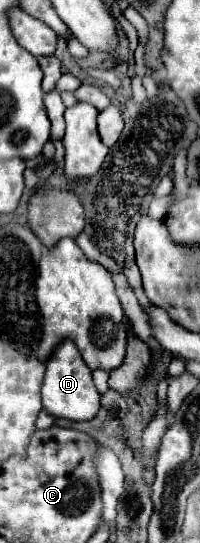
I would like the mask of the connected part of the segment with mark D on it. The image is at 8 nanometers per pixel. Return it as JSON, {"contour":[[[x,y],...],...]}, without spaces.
{"contour":[[[72,341],[56,347],[56,353],[46,363],[46,375],[42,385],[42,405],[44,411],[54,417],[64,417],[70,421],[90,421],[100,409],[100,393],[94,387],[92,371],[84,365],[80,351]]]}

